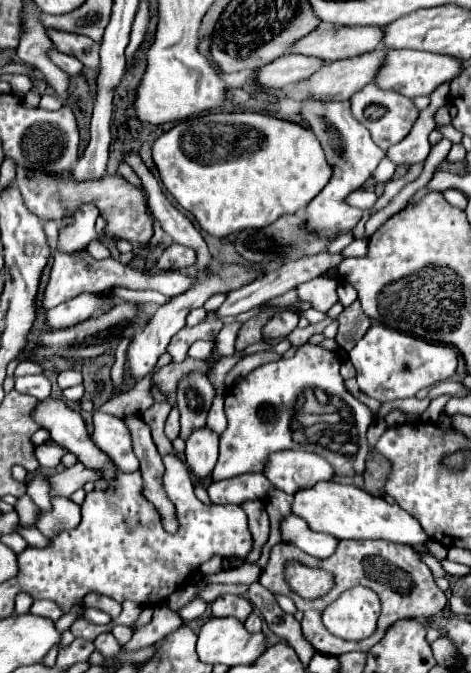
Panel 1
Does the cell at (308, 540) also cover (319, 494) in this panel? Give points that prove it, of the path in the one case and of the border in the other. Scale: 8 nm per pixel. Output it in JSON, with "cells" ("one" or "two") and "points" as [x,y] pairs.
{"cells":"two","points":[[291,514],[303,519],[303,522],[306,522],[312,531],[333,535],[339,540]]}

